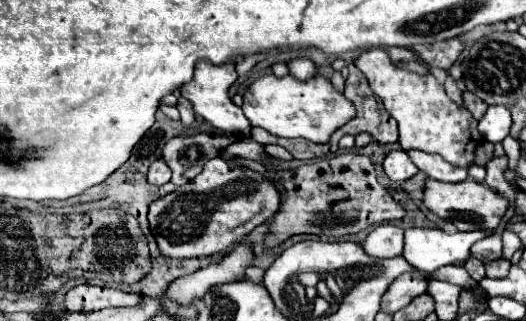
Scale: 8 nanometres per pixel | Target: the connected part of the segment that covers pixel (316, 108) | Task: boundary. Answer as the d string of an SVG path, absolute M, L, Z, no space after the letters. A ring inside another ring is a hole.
M274 74L260 76L248 86L242 110L250 126L260 126L274 136L304 138L314 144L328 144L330 136L356 116L354 104L320 74L314 74L308 80L298 80L292 74L282 78L276 78Z

